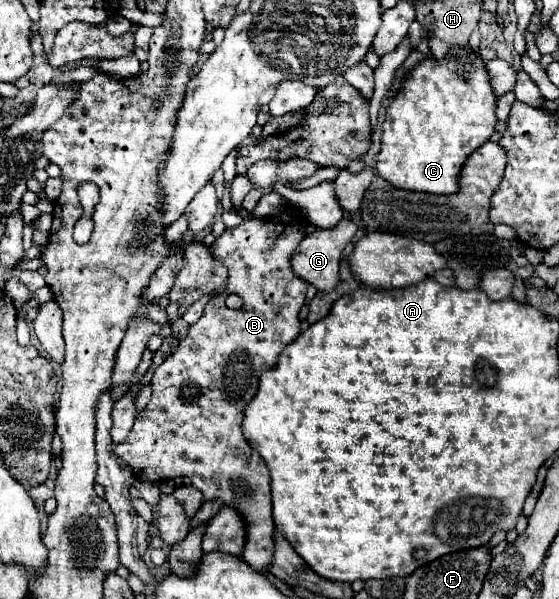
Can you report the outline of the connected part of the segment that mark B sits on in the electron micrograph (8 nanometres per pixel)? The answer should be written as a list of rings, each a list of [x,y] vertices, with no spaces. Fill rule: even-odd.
[[[287,206],[283,212],[261,218],[247,220],[235,228],[227,228],[211,246],[211,256],[227,266],[229,270],[229,286],[225,294],[207,302],[203,316],[191,324],[187,336],[179,342],[179,348],[155,368],[151,378],[153,396],[145,410],[137,416],[129,438],[113,446],[113,450],[123,458],[136,477],[143,481],[158,483],[176,477],[185,477],[203,494],[203,500],[221,500],[223,504],[235,508],[245,522],[245,550],[241,558],[261,574],[267,574],[273,552],[275,552],[275,522],[271,510],[271,494],[269,494],[269,470],[259,454],[247,446],[241,434],[241,420],[247,402],[255,396],[257,382],[263,370],[269,370],[275,362],[283,346],[293,342],[299,336],[299,308],[305,302],[307,282],[299,278],[291,268],[291,256],[307,236],[305,230],[311,224],[303,216],[303,212],[295,206]],[[227,294],[239,294],[243,306],[239,310],[231,310],[225,304]]]

